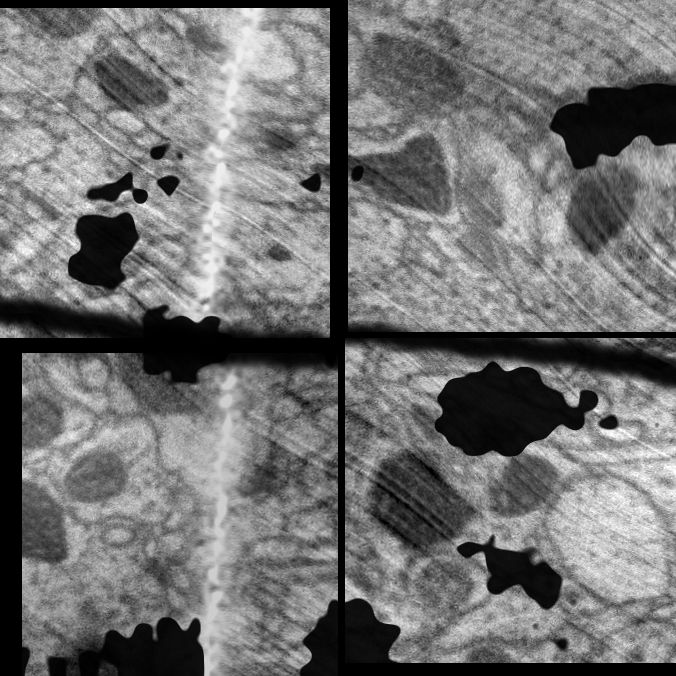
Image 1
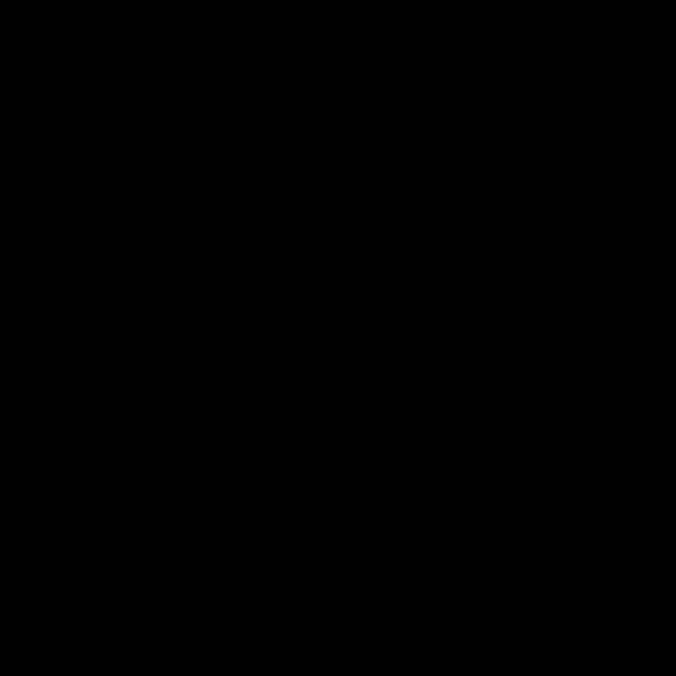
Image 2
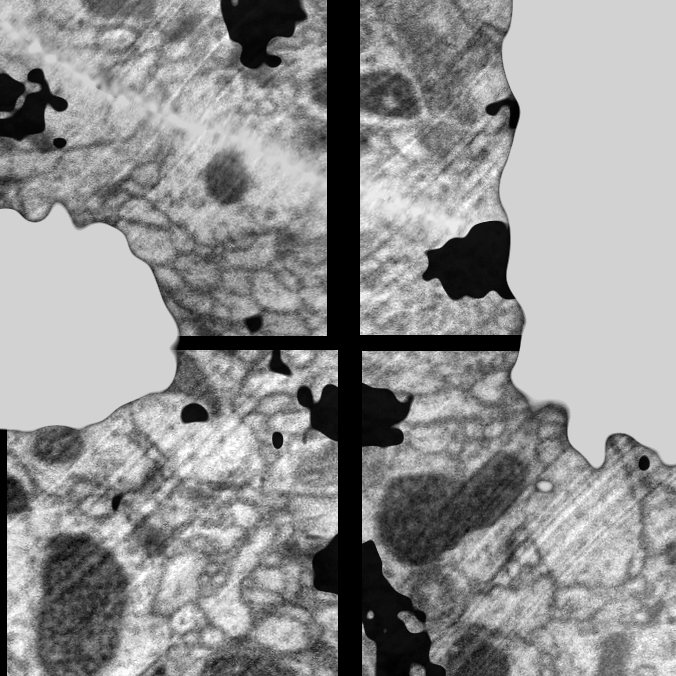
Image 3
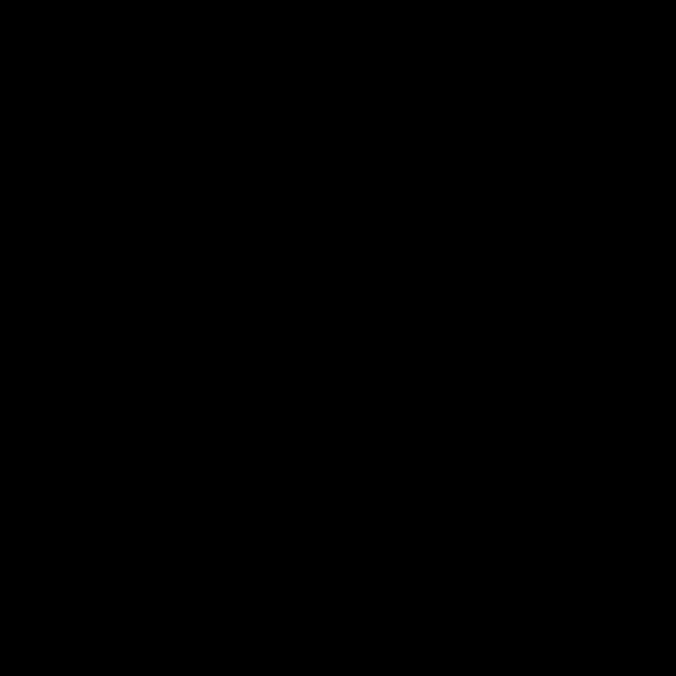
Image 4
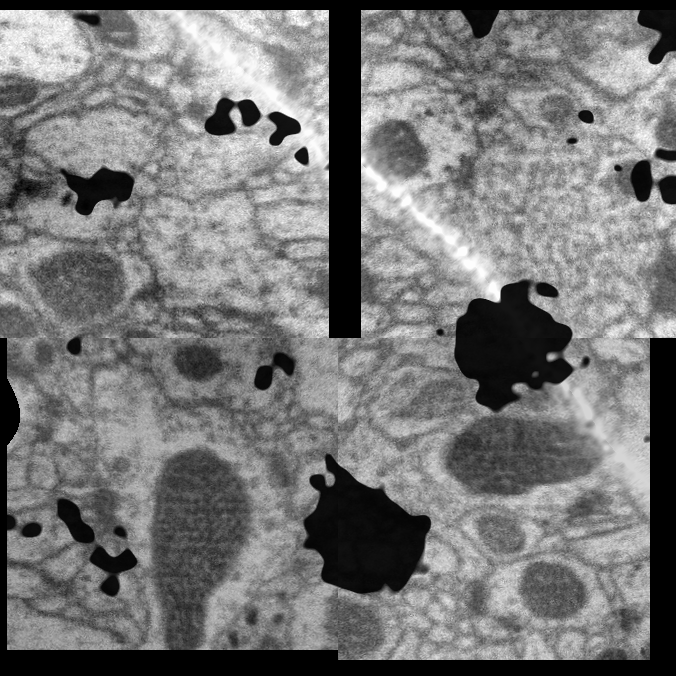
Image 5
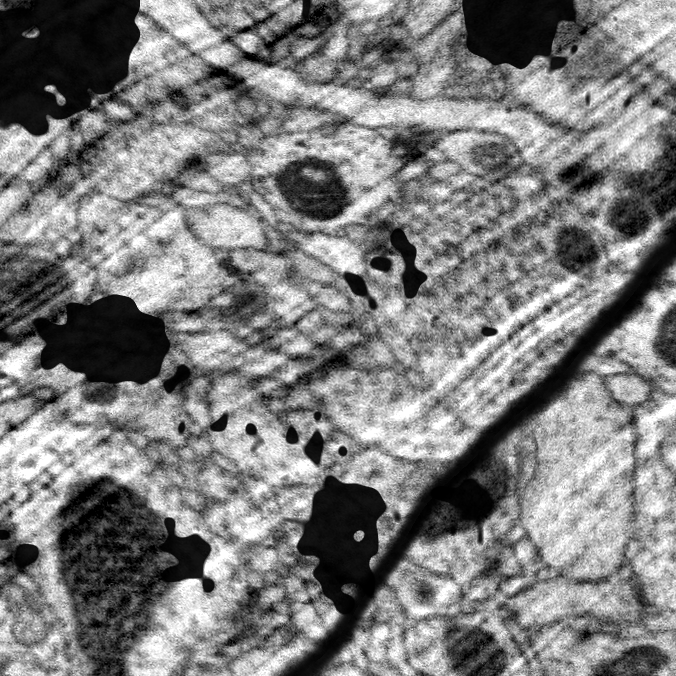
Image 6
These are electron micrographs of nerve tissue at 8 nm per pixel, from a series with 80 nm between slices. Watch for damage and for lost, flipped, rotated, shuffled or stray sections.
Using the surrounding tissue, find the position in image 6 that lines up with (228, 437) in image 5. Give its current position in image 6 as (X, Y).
(134, 464)

